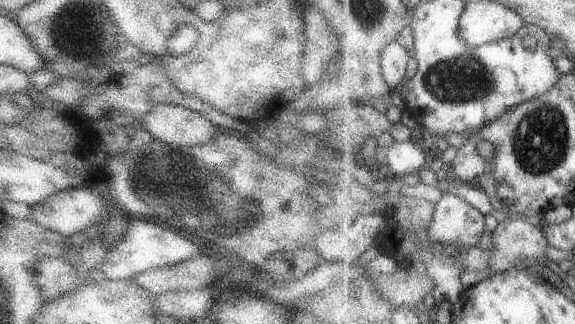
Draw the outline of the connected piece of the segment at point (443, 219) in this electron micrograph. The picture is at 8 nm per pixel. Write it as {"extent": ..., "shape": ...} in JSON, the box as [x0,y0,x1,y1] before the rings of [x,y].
{"extent":[431,192,486,250],"shape":[[[445,192],[437,203],[431,238],[440,243],[460,245],[464,250],[476,247],[486,232],[486,216],[464,198]]]}

